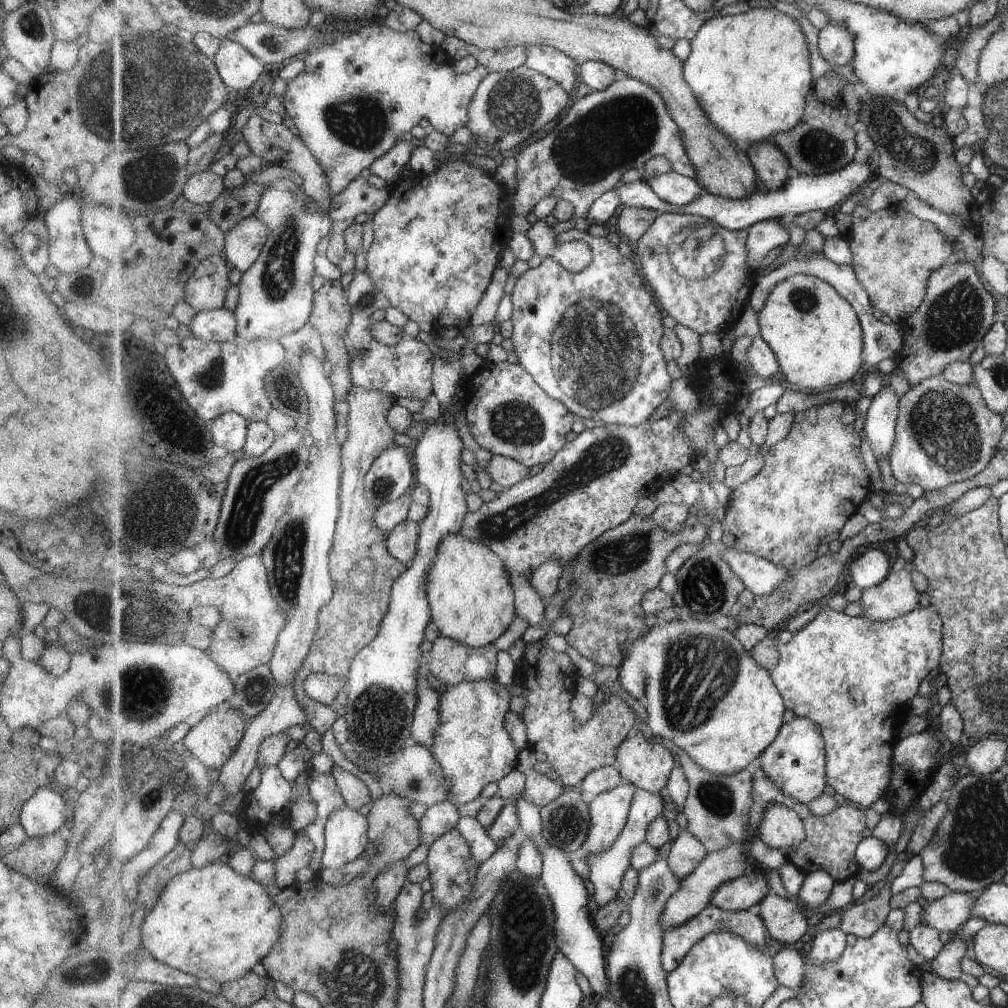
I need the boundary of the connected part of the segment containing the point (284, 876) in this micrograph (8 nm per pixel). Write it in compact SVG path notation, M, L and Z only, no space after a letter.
M296 832L296 841L288 853L275 860L274 883L282 891L297 882L297 873L311 864L314 842L305 834Z

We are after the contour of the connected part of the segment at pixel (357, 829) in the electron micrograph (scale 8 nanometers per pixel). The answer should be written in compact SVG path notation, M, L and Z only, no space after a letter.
M346 806L330 816L326 827L326 845L322 865L343 868L357 860L370 843L367 816Z

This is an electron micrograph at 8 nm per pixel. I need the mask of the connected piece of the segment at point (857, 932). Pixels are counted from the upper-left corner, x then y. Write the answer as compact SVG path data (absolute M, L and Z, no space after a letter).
M883 888L877 896L866 903L856 903L841 916L839 928L853 934L859 940L871 938L881 927L891 912L891 888Z

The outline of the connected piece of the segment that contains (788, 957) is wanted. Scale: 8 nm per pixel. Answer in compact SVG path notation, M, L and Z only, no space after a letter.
M782 948L774 956L776 977L784 987L801 987L806 976L806 958L797 950Z

